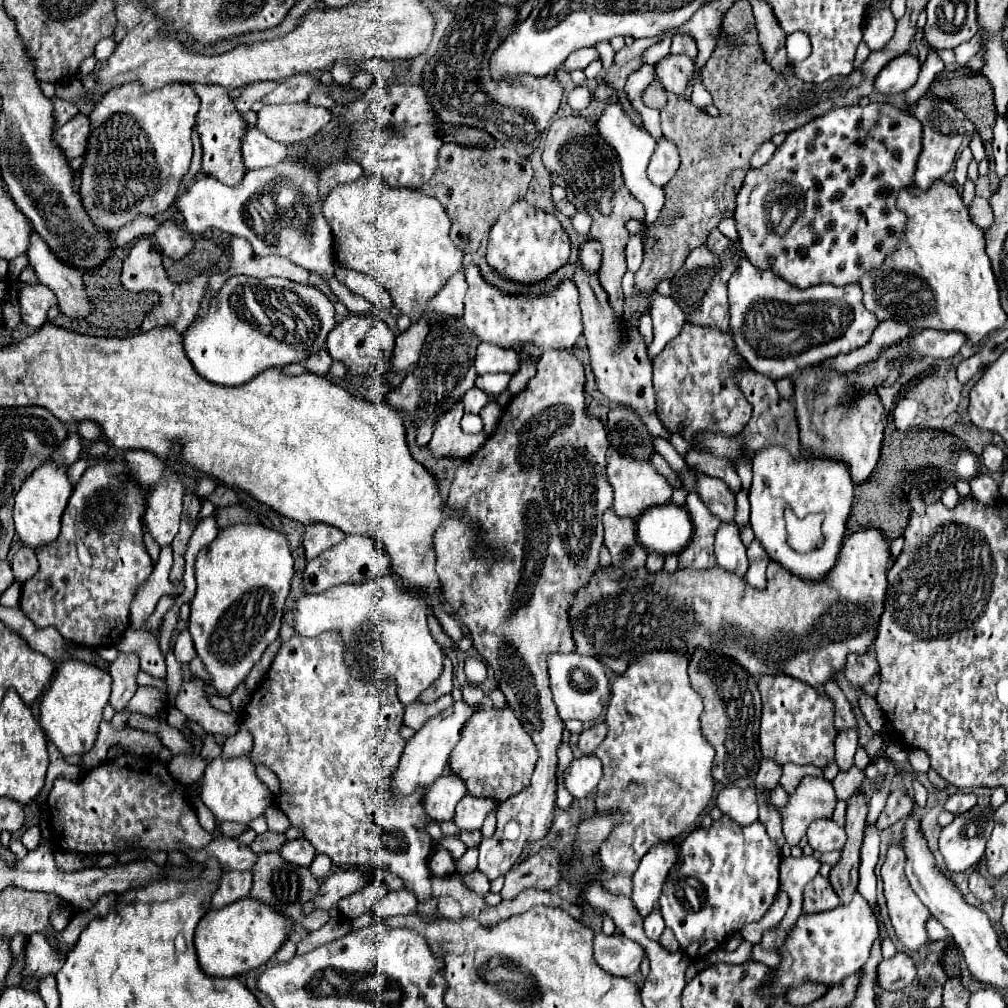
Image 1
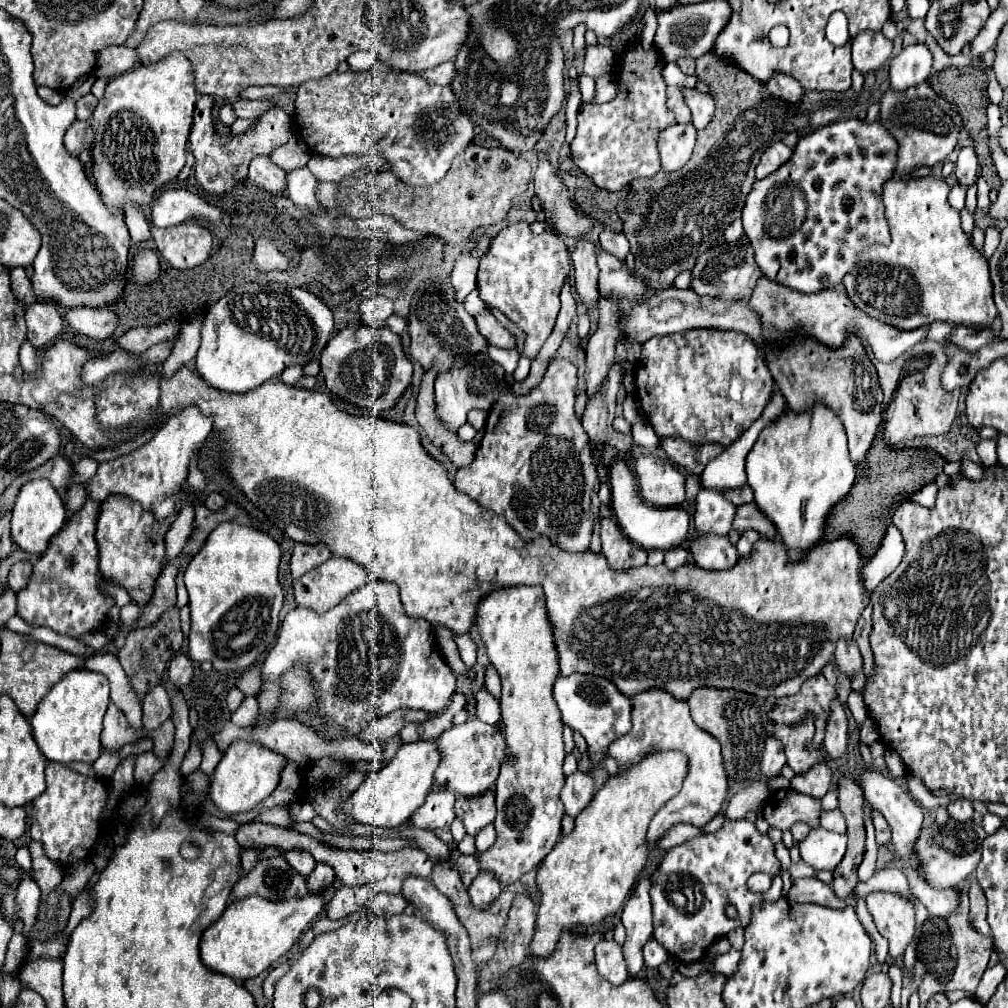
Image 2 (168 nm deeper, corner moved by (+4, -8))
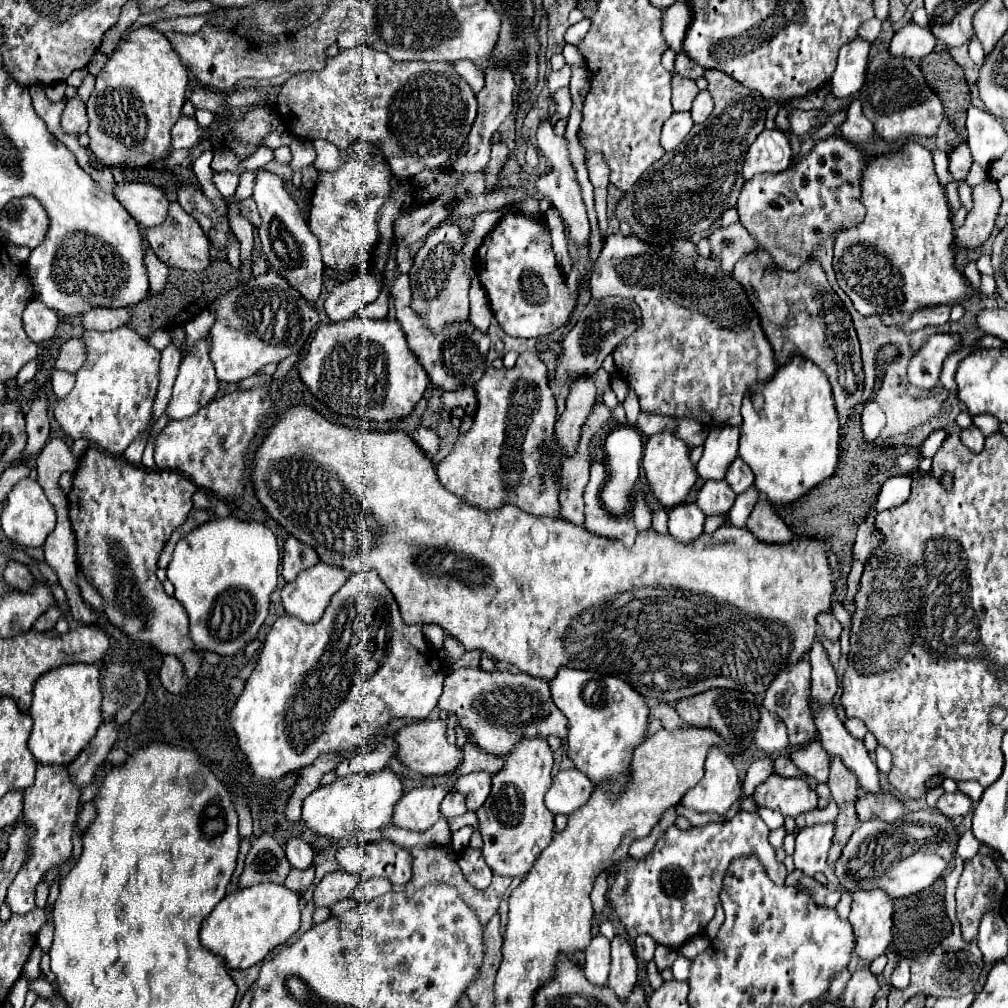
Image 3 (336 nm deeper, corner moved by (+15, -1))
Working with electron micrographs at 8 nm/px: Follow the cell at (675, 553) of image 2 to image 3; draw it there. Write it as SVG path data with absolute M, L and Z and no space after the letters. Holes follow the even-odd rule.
M664 509L656 511L656 513L652 515L652 529L654 529L656 533L660 533L660 535L668 533L668 531L666 531L666 519L668 519L668 513L666 513Z

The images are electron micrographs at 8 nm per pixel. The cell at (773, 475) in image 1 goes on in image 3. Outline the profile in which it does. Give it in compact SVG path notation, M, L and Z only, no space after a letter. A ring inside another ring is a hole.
M794 357L768 383L756 385L756 391L764 397L764 407L754 409L752 401L744 401L738 457L752 469L754 487L760 495L774 505L790 505L836 471L840 423L830 385L812 361Z

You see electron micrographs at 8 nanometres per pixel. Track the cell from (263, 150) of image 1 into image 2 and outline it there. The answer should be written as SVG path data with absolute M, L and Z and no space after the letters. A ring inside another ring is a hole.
M257 156L249 164L249 182L269 194L283 194L287 190L285 170L271 162L269 156Z

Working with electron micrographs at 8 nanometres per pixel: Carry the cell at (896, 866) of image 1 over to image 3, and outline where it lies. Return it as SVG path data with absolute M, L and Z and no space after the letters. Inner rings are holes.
M882 889L856 891L852 897L854 901L848 921L854 927L856 953L862 959L872 961L884 955L892 943L894 905Z

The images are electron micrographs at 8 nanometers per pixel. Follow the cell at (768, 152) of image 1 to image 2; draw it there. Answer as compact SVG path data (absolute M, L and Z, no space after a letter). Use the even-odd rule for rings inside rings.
M775 142L771 148L767 148L767 152L761 156L761 162L755 170L757 180L761 180L761 178L773 174L775 170L779 170L791 158L791 152L793 152L793 148L785 146L783 142Z

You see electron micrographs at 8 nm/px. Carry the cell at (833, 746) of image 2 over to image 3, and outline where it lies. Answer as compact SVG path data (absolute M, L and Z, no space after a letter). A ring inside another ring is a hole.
M814 641L810 649L810 663L812 663L812 703L822 707L830 705L836 693L836 675L820 641Z

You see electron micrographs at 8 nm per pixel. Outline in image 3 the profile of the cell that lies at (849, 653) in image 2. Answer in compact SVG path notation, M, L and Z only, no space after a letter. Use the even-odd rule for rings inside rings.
M820 613L820 615L818 615L818 625L820 625L822 633L824 633L830 641L838 641L838 639L840 639L842 625L834 619L834 615L832 615L832 613L828 613L828 615Z

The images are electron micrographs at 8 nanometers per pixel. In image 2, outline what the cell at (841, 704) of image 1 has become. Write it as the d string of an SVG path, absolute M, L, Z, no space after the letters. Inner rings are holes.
M817 674L809 680L805 680L797 694L779 698L775 702L773 710L769 712L771 722L785 724L785 726L795 726L807 714L811 714L817 730L815 730L815 736L813 736L811 744L807 744L807 746L809 748L819 748L821 740L823 740L823 734L825 734L827 718L829 718L829 706L831 706L831 700L835 698L835 694L837 694L835 688L821 674Z

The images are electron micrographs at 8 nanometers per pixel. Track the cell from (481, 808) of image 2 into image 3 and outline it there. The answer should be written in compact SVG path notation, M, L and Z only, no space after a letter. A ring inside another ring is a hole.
M486 771L468 773L468 775L458 777L452 789L466 797L468 811L478 811L490 793L490 779L492 779L492 775Z

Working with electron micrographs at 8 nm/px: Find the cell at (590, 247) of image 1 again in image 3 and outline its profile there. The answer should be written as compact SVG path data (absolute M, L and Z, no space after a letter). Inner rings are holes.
M620 233L608 235L606 241L604 241L604 245L602 245L600 257L596 259L596 263L594 263L594 267L592 267L590 293L592 293L594 299L596 299L596 297L610 297L610 295L626 297L626 299L632 299L634 303L638 303L640 309L642 309L642 317L644 317L642 327L640 327L636 333L632 333L632 337L624 339L624 341L616 347L616 351L614 351L612 355L614 355L616 369L618 369L620 377L624 377L624 381L626 381L626 383L632 387L632 391L638 395L638 399L640 399L640 409L642 409L644 413L656 413L656 415L674 417L674 419L694 419L694 421L700 421L702 425L708 425L708 427L742 425L740 407L742 407L744 397L750 395L752 387L754 387L758 381L764 383L764 381L772 379L772 375L776 373L776 363L774 363L772 347L768 345L768 339L764 337L764 331L760 329L758 317L756 317L756 313L752 313L744 291L740 289L740 285L738 285L736 281L730 279L730 275L724 275L724 273L718 271L716 261L698 257L696 245L694 245L692 241L678 239L678 241L672 243L670 247L652 247L652 245L644 245L642 241L636 241L636 237L632 237L632 235L628 235L628 237L622 237Z

